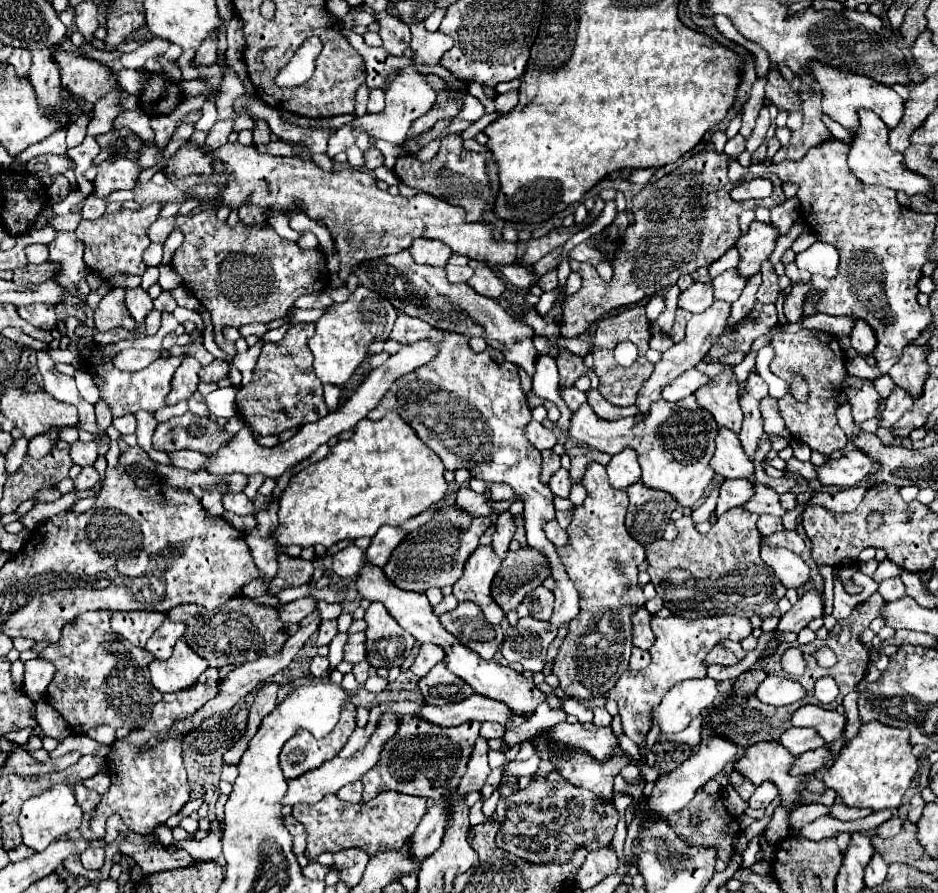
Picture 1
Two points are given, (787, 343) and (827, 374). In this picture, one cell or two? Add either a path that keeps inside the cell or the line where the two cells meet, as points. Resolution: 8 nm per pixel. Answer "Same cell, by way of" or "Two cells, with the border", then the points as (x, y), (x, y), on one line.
Same cell, by way of (804, 364)

